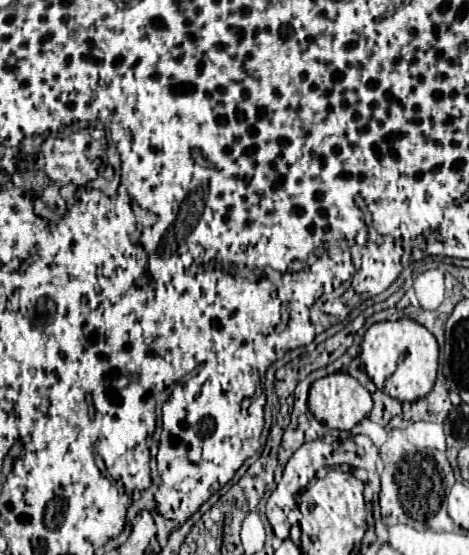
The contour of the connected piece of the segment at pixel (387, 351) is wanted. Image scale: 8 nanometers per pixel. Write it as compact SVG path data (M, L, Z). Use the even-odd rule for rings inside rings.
M398 319L398 321L380 321L370 325L364 335L360 361L374 381L374 385L388 393L398 401L416 401L426 397L436 379L438 369L438 343L436 337L412 319Z

